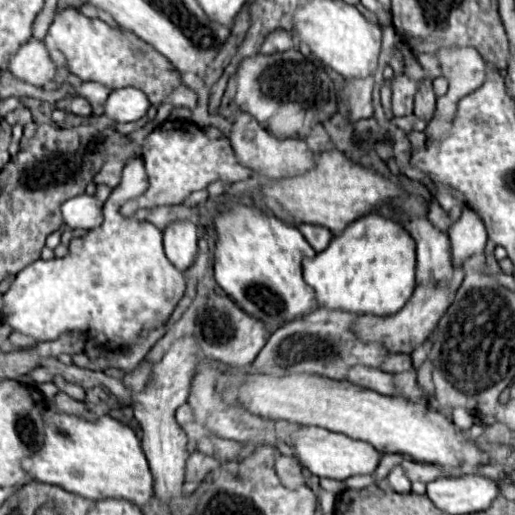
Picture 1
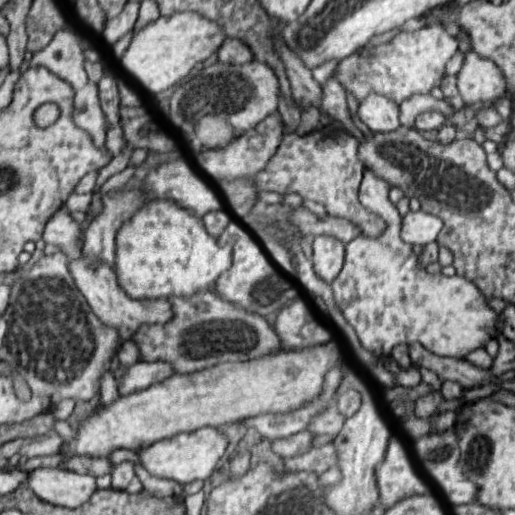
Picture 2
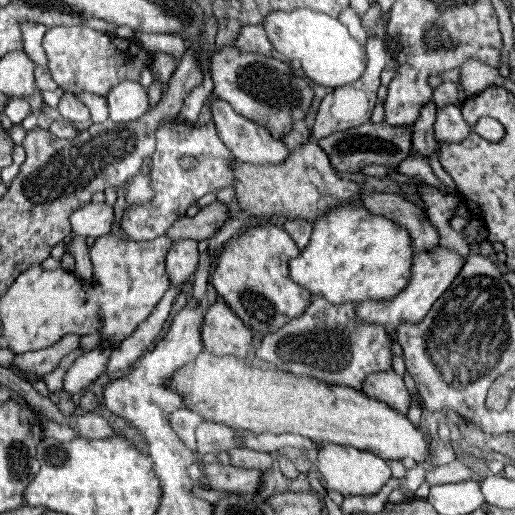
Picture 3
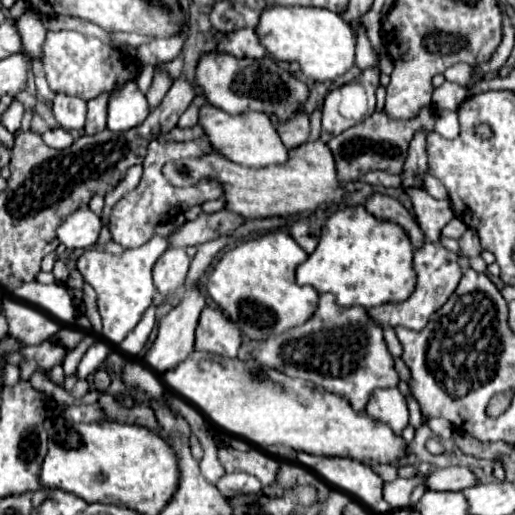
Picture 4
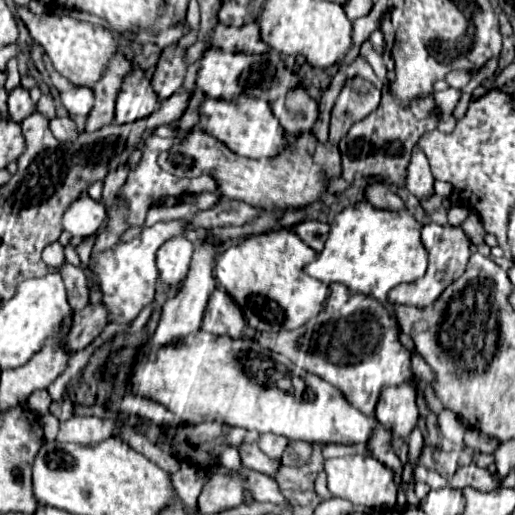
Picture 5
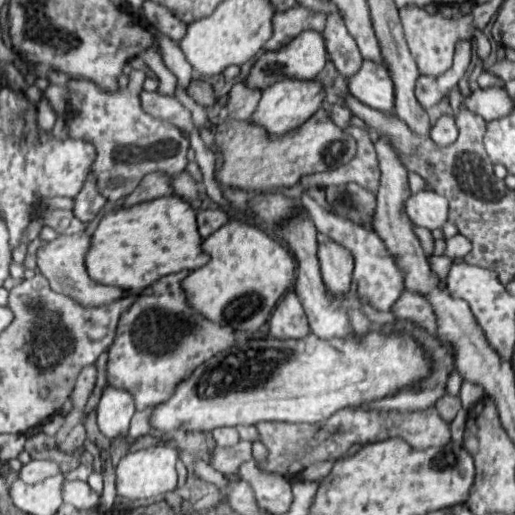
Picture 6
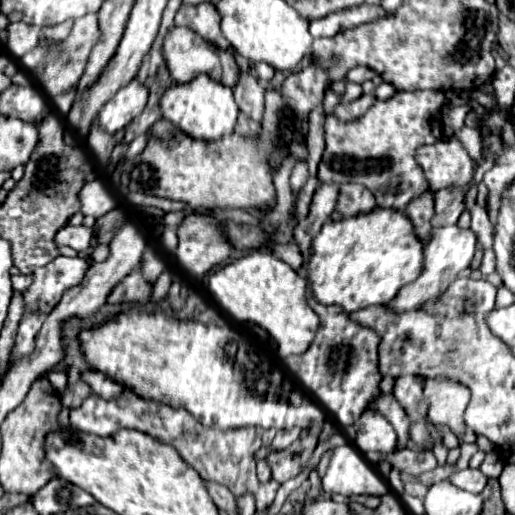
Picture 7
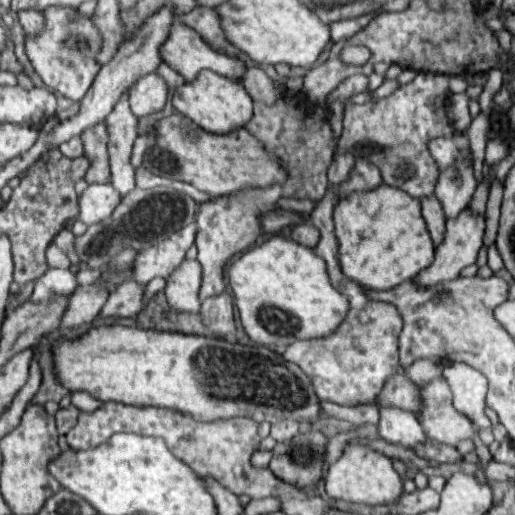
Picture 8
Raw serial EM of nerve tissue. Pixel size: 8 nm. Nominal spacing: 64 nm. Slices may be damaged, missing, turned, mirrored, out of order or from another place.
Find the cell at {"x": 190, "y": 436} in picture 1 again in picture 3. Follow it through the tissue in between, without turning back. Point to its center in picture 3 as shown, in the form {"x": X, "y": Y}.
{"x": 212, "y": 438}

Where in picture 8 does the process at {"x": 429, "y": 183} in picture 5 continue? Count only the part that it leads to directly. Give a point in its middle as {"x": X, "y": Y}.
{"x": 435, "y": 217}

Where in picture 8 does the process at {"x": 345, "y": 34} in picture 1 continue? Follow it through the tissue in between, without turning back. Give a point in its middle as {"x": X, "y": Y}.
{"x": 273, "y": 28}

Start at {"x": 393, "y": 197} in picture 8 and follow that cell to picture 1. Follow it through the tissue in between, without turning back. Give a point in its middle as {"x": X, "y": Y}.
{"x": 371, "y": 271}

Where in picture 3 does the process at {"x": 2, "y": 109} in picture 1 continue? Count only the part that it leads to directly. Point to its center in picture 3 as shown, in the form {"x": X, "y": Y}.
{"x": 19, "y": 108}

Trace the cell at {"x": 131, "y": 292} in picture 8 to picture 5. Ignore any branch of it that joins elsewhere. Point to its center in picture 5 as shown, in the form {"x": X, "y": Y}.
{"x": 88, "y": 323}

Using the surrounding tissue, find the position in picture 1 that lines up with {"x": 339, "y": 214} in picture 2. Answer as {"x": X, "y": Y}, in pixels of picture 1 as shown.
{"x": 169, "y": 203}

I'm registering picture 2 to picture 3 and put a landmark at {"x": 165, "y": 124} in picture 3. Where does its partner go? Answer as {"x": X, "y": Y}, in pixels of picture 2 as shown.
{"x": 341, "y": 134}

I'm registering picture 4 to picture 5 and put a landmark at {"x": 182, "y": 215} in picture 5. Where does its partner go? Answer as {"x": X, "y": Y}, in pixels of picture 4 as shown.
{"x": 182, "y": 232}

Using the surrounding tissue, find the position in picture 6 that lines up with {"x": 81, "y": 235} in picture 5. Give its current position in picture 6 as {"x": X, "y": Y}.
{"x": 432, "y": 229}

